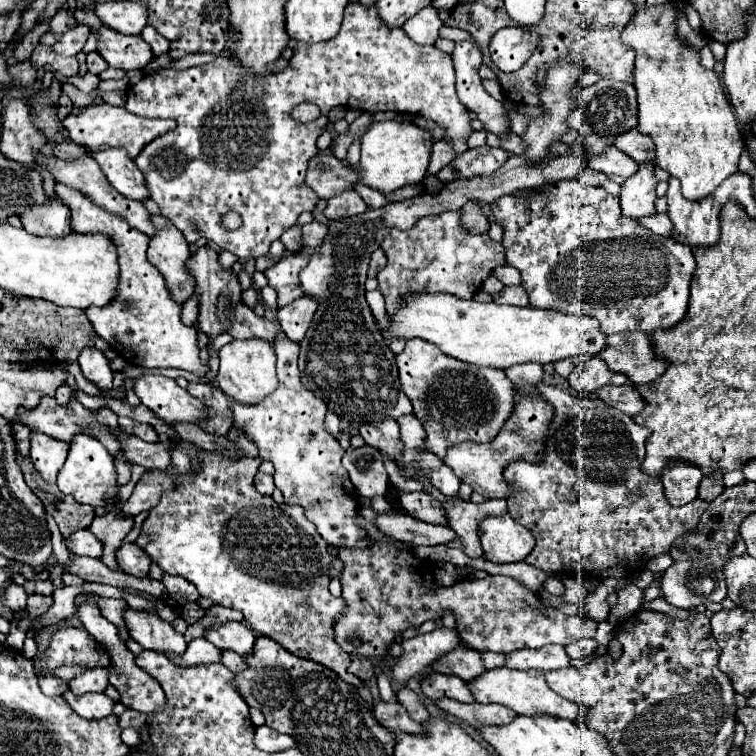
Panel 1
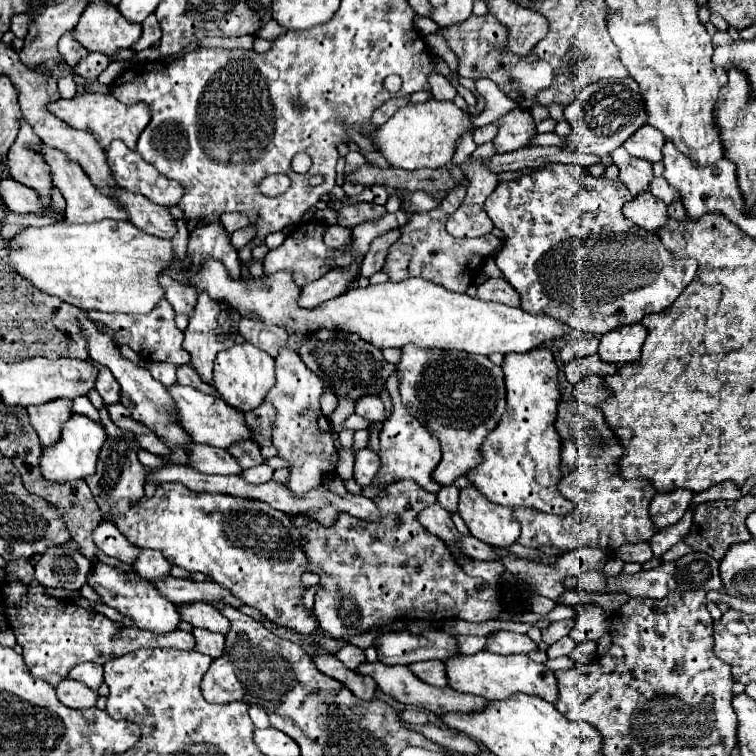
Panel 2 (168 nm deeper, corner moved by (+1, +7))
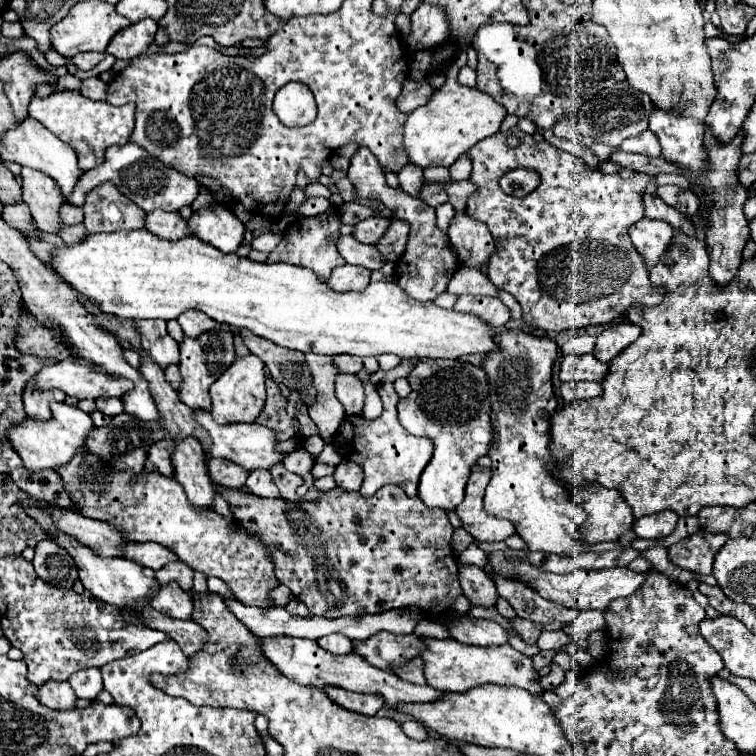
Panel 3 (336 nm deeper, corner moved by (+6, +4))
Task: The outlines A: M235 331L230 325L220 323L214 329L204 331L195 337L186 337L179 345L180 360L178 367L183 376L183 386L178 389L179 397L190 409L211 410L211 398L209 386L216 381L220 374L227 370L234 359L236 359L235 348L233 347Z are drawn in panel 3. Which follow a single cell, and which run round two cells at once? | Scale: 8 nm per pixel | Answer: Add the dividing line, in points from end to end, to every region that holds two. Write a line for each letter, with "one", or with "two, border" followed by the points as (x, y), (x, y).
A: one

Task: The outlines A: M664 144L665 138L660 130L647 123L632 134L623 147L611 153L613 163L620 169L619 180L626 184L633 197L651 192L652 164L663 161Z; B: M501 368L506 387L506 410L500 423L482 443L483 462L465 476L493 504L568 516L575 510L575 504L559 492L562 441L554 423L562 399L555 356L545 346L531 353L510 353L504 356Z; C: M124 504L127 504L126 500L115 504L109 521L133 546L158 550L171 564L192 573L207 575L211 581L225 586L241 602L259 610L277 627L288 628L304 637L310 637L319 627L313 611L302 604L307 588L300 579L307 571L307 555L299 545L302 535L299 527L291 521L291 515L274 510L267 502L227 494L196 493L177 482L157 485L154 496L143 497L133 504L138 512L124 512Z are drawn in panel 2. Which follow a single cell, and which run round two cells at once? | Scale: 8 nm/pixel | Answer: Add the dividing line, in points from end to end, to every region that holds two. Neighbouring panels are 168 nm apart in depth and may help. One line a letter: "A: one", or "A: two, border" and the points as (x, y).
A: two, border (623, 146), (629, 155), (643, 158), (652, 163)
B: one
C: one

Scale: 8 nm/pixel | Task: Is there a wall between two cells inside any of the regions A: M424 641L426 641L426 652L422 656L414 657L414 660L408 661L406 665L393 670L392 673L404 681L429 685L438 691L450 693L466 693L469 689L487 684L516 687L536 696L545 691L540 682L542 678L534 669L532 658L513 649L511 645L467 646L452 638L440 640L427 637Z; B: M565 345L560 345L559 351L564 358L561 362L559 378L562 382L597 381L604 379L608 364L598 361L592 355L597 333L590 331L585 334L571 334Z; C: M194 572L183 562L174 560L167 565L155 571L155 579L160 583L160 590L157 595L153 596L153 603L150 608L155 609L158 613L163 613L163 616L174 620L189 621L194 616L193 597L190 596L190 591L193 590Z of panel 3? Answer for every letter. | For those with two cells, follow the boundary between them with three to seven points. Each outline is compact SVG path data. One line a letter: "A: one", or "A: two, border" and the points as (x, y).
A: two, border (422, 656), (424, 670), (426, 684)
B: two, border (591, 354), (587, 352), (564, 356)
C: two, border (160, 585), (173, 582), (189, 592)

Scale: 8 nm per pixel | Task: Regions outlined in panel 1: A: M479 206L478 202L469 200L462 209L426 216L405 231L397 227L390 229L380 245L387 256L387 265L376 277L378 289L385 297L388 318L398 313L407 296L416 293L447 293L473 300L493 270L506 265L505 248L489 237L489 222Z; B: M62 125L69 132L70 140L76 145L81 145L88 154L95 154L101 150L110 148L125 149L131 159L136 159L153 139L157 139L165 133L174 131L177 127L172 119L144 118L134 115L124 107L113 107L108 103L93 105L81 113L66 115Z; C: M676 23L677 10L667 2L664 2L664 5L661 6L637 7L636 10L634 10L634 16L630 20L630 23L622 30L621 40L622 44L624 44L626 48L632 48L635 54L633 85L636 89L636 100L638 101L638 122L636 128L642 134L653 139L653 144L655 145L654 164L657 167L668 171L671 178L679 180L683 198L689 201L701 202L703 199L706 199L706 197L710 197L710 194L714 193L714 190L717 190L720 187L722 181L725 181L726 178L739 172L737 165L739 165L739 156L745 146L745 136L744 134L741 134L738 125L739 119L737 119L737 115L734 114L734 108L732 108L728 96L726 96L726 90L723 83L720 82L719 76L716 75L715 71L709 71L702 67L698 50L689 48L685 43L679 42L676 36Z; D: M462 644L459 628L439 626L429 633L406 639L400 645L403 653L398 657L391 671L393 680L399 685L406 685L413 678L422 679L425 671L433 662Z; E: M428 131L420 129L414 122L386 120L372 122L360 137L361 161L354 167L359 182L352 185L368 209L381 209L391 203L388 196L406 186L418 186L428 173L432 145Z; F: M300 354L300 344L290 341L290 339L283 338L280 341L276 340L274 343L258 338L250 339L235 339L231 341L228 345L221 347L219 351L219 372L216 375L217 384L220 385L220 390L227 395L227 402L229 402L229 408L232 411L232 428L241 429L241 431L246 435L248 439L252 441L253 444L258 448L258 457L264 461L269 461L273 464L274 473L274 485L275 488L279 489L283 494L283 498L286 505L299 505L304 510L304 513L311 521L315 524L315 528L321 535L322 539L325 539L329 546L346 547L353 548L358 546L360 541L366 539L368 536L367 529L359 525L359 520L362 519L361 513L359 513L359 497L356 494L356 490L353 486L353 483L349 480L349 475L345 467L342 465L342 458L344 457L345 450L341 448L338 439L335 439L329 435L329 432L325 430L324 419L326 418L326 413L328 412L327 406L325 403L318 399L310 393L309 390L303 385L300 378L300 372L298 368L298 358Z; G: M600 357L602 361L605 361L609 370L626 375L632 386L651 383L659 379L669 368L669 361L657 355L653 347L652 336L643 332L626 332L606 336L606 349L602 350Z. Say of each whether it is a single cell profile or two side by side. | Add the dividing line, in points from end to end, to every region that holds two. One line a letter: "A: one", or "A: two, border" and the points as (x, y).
A: two, border (462, 209), (461, 223), (464, 226), (471, 232), (486, 232)
B: one
C: one
D: one
E: two, border (359, 182), (373, 189), (387, 196)
F: two, border (272, 343), (276, 386), (269, 394), (252, 404), (244, 404), (227, 396)
G: one

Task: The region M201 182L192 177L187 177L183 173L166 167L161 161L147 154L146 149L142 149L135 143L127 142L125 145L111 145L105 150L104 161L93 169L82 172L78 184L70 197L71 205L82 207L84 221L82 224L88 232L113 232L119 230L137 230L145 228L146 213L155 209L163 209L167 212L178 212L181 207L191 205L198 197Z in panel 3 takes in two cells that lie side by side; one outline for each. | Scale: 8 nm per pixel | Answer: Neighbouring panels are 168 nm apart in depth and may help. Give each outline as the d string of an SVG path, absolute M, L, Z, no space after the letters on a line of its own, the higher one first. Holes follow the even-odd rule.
M127 142L125 145L111 145L105 150L104 161L93 169L82 172L78 184L70 197L71 205L82 207L86 199L86 193L102 183L111 182L123 195L126 195L143 211L149 213L155 209L163 209L167 212L178 212L181 207L191 205L198 197L201 182L192 177L187 177L183 173L166 167L161 161L147 154L146 149L142 149L135 143Z
M111 182L102 183L86 193L82 206L88 232L113 232L145 228L146 212L123 195Z

